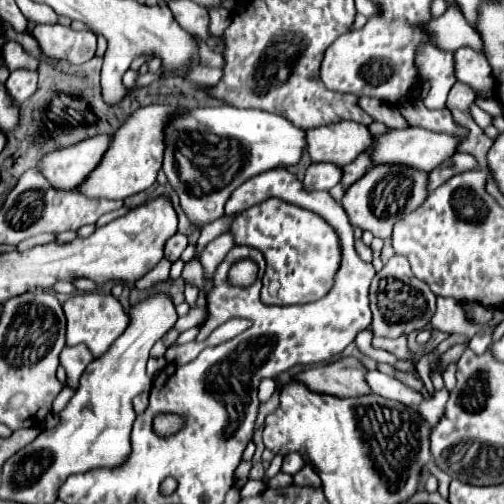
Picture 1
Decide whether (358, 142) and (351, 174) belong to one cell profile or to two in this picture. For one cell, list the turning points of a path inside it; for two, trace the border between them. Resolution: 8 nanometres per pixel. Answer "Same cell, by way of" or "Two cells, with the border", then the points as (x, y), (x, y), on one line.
Two cells, with the border (343, 167), (347, 164), (351, 164), (351, 162), (354, 162), (363, 152), (369, 151), (370, 145), (372, 145), (373, 142)

